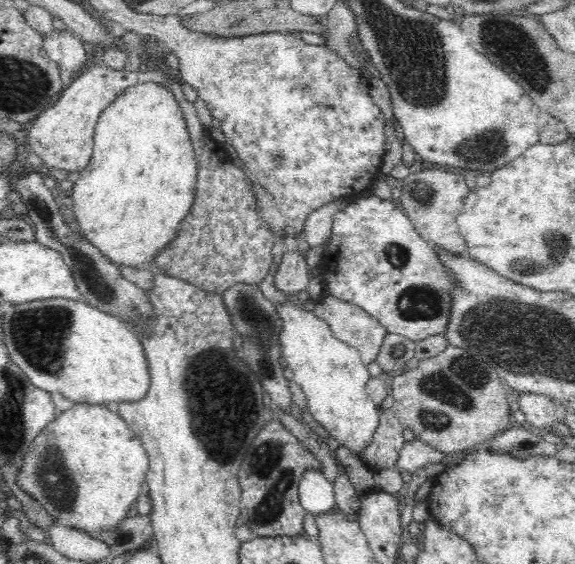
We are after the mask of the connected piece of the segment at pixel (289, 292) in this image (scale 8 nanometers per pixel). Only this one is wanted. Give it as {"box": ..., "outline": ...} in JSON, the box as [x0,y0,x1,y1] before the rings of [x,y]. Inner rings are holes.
{"box":[274,248,311,298],"outline":[[[298,248],[285,252],[274,276],[277,290],[289,298],[294,298],[303,292],[309,284],[311,273],[305,257],[299,253]]]}

